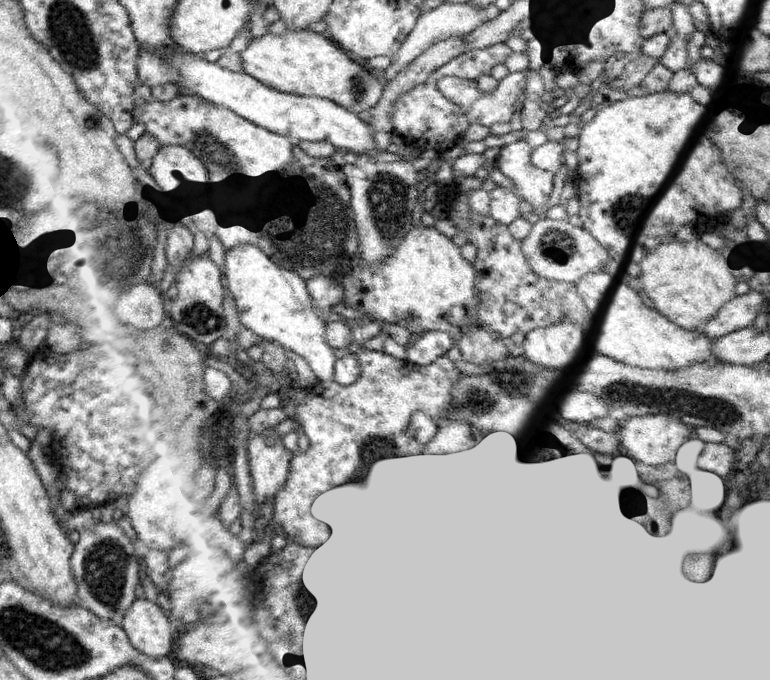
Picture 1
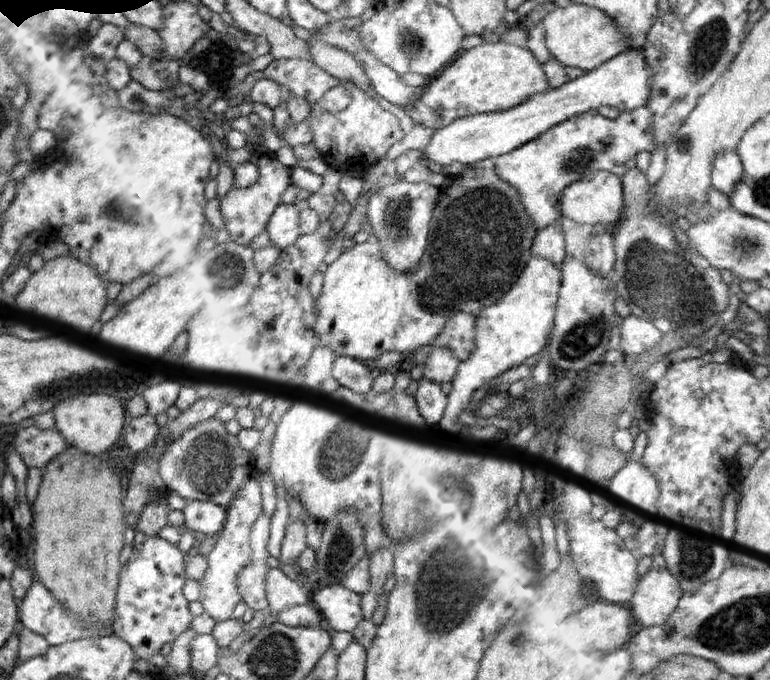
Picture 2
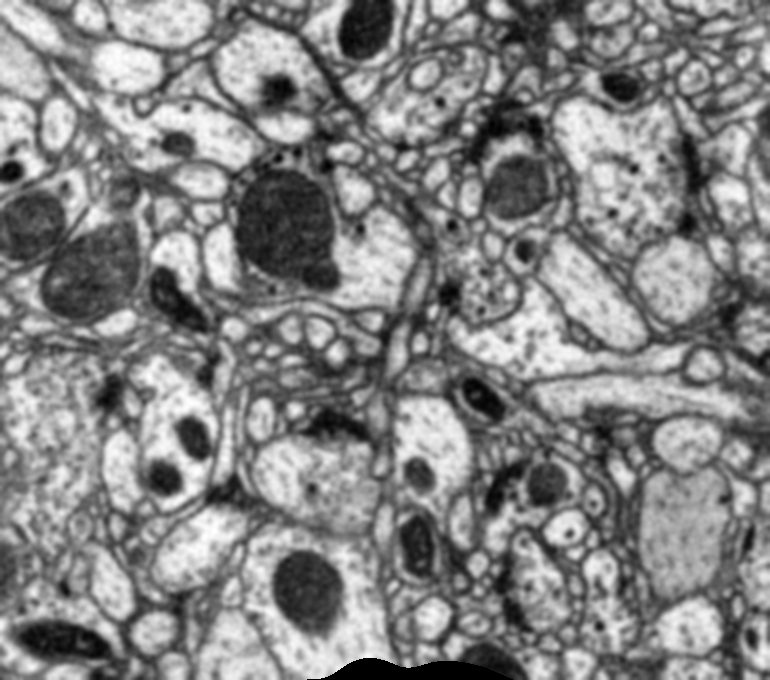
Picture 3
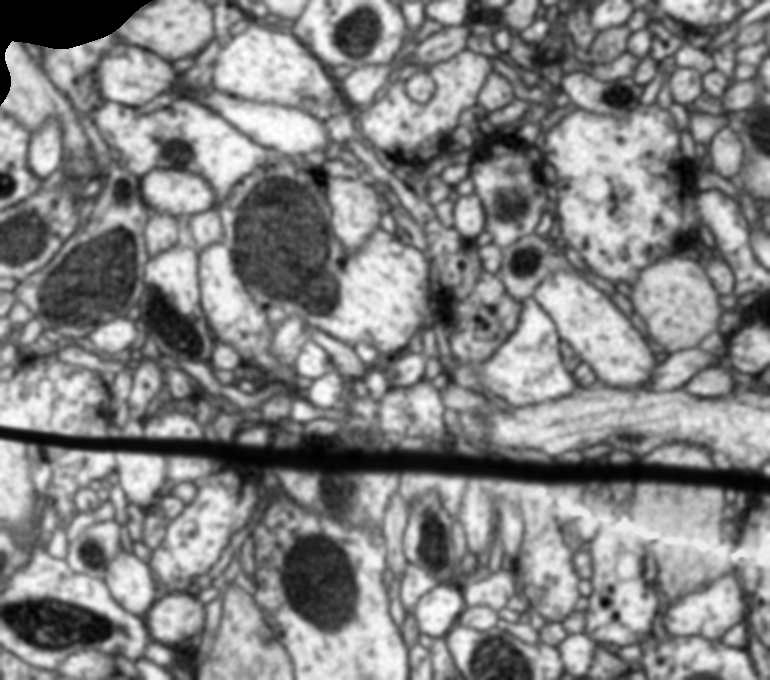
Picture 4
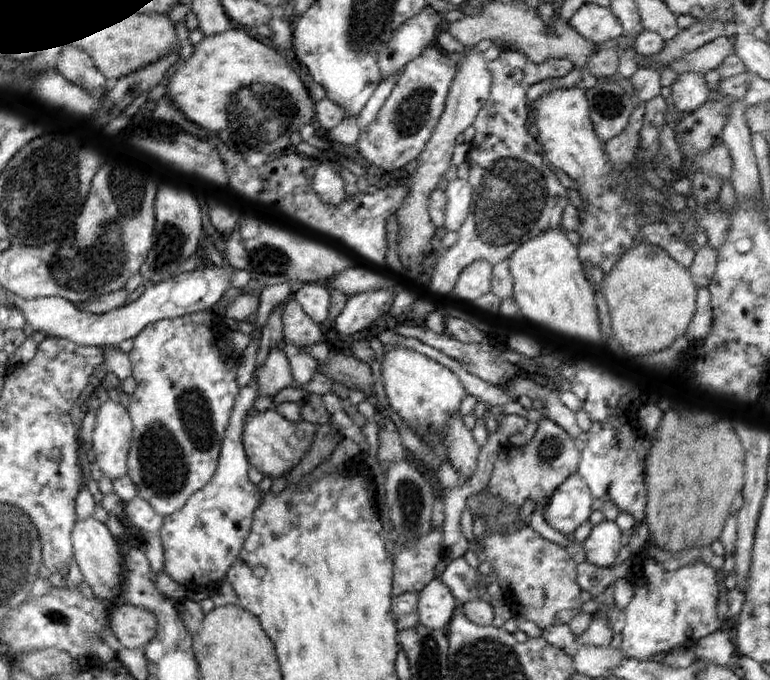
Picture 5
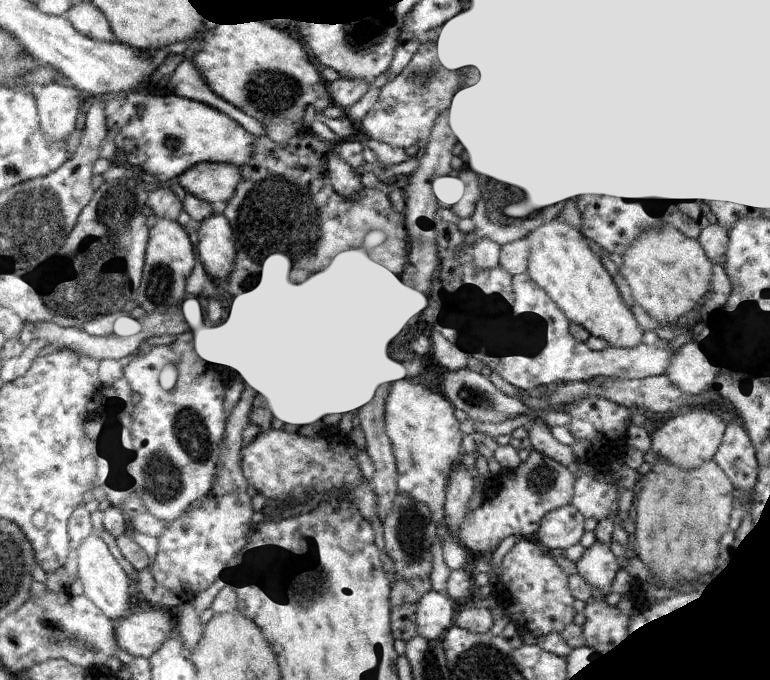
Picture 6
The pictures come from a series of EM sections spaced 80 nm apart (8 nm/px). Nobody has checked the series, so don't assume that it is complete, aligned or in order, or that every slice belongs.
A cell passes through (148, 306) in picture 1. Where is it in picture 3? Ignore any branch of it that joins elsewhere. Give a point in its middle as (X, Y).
(114, 326)

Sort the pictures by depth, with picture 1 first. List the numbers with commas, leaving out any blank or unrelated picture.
1, 2, 4, 3, 6, 5

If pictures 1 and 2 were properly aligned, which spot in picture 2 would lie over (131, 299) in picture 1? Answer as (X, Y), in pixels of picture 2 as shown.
(642, 322)

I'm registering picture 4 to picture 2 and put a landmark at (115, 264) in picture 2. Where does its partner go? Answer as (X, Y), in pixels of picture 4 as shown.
(632, 270)

